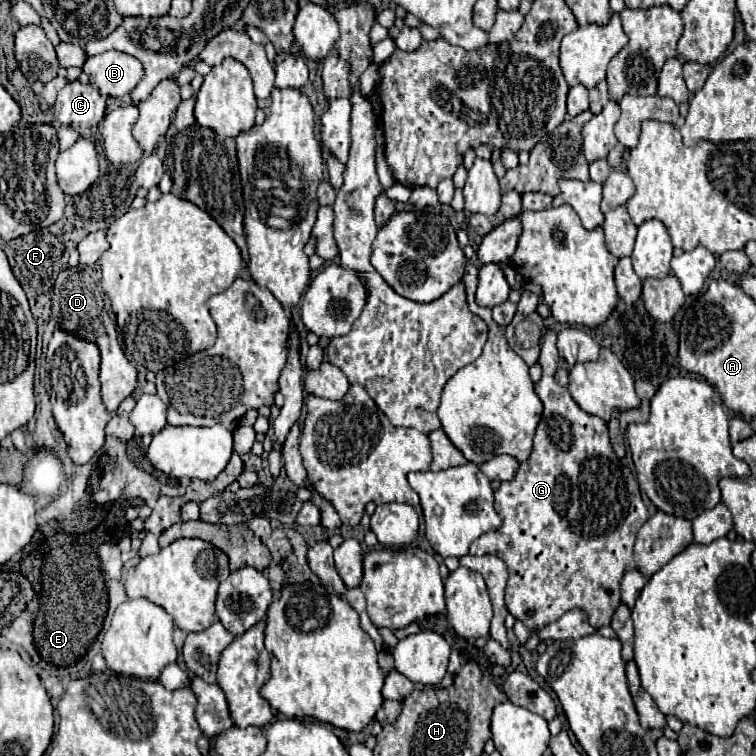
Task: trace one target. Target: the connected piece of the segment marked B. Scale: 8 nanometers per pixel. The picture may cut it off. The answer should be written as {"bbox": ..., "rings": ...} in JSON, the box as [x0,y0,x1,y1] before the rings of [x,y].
{"bbox":[82,51,144,97],"rings":[[[118,51],[88,57],[82,69],[90,77],[90,83],[108,97],[122,97],[130,93],[144,77],[142,63],[136,57]]]}

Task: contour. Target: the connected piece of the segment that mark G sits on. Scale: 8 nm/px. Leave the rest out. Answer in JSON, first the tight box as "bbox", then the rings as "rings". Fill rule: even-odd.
{"bbox":[470,331,650,649],"rings":[[[546,331],[544,335],[540,366],[542,377],[535,383],[535,392],[544,403],[544,415],[536,427],[532,453],[528,461],[520,465],[514,481],[502,483],[494,493],[494,509],[502,517],[502,527],[498,531],[480,535],[470,545],[472,555],[496,555],[506,563],[506,607],[528,627],[528,649],[534,649],[540,643],[536,637],[540,629],[558,621],[572,609],[584,609],[588,613],[590,625],[594,627],[610,625],[610,619],[620,605],[620,579],[626,571],[636,567],[632,555],[636,533],[650,517],[640,497],[638,481],[630,469],[622,469],[618,457],[612,451],[606,423],[600,417],[592,417],[582,411],[568,389],[556,383],[554,373],[558,369],[558,349],[554,331]]]}

